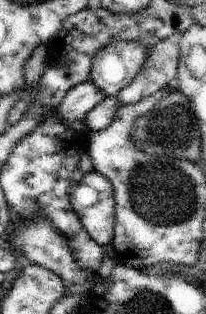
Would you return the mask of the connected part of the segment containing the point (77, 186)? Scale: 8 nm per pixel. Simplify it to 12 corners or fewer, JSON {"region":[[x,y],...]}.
{"region":[[86,173],[68,189],[85,231],[100,246],[114,238],[113,184]]}

